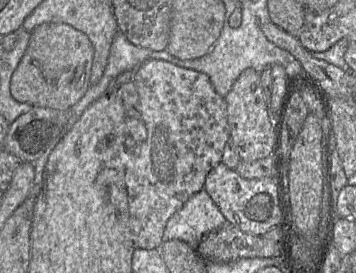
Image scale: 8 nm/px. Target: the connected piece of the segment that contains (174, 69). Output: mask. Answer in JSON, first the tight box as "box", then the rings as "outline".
{"box":[124,59,230,249],"outline":[[[150,59],[144,62],[133,74],[132,82],[134,83],[138,94],[139,104],[141,108],[141,120],[144,122],[147,130],[147,137],[143,142],[138,143],[135,147],[127,150],[127,163],[124,164],[124,181],[128,187],[129,192],[132,192],[133,186],[138,186],[136,190],[135,199],[132,199],[132,204],[128,204],[131,208],[131,212],[135,213],[132,216],[141,216],[141,219],[145,221],[144,227],[140,227],[140,231],[132,236],[133,244],[135,248],[142,249],[154,249],[159,248],[163,242],[161,234],[164,234],[165,226],[169,218],[177,212],[187,202],[187,200],[204,188],[204,183],[207,174],[216,165],[221,162],[223,150],[227,140],[230,137],[230,129],[227,121],[227,109],[224,98],[222,98],[213,88],[209,77],[201,72],[194,71],[188,68],[177,66],[171,62]]]}

